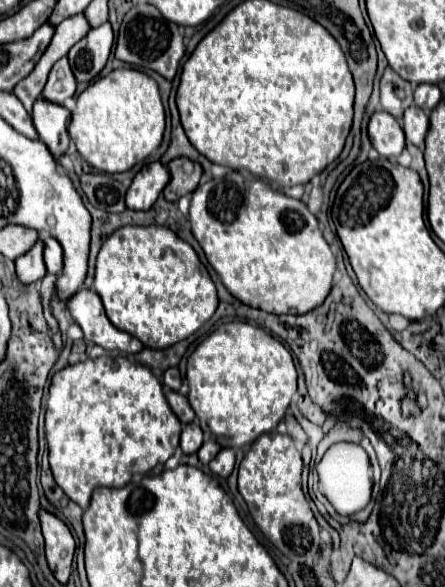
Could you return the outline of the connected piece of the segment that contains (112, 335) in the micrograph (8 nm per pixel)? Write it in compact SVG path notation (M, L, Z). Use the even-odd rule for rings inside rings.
M80 289L76 295L72 295L68 309L76 323L82 327L86 341L100 345L106 351L124 351L130 355L144 347L136 337L116 329L108 321L102 301L94 289Z

